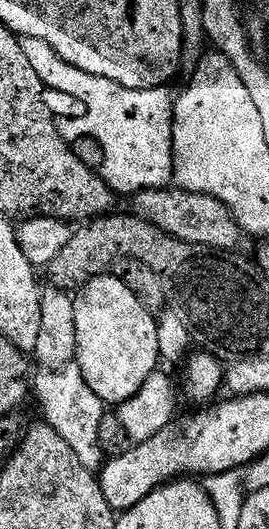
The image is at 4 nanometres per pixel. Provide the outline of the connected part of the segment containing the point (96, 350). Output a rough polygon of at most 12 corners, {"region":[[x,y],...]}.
{"region":[[110,272],[74,298],[77,366],[105,404],[160,366],[158,324]]}

